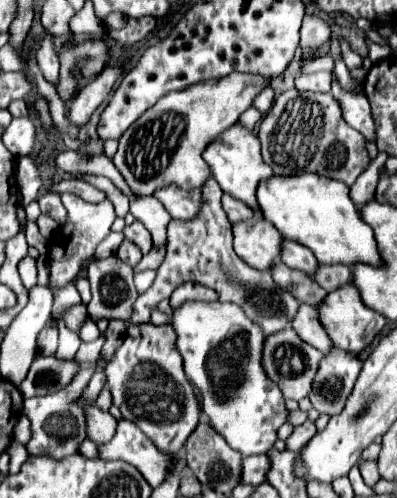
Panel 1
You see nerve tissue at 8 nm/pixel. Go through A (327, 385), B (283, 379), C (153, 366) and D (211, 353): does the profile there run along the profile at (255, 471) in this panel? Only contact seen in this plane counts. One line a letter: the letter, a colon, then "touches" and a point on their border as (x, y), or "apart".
A: apart
B: apart
C: apart
D: touches (254, 455)

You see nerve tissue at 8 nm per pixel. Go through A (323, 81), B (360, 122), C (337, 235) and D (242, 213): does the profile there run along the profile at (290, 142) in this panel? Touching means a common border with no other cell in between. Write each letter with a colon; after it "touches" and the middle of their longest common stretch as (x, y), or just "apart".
A: touches (311, 91)
B: touches (345, 119)
C: touches (315, 173)
D: apart

